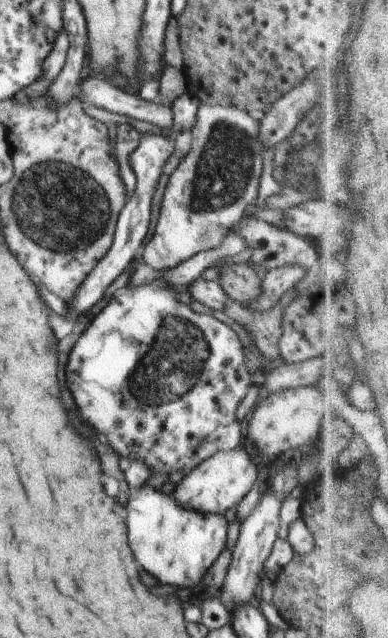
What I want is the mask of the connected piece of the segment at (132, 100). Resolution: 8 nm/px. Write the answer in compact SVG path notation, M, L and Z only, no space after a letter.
M88 76L79 83L78 96L86 105L96 106L108 112L118 112L128 118L149 122L158 132L171 130L174 116L172 108L158 102L143 100L137 94L129 94L110 86L104 78Z

